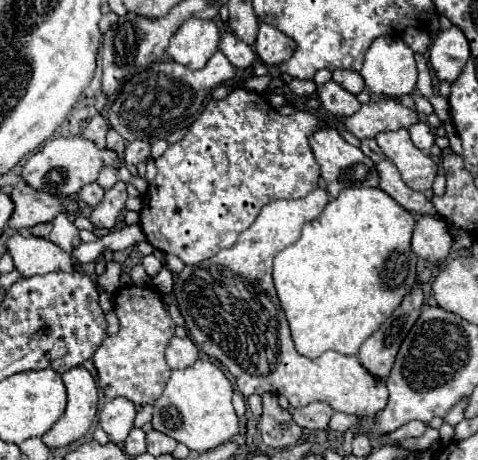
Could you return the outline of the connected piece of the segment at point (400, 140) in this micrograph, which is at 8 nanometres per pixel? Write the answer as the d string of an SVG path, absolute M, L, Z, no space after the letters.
M395 130L395 132L383 132L375 136L379 148L387 154L387 158L399 168L403 180L417 192L425 192L433 186L433 180L437 176L437 164L431 160L431 156L423 154L409 138L409 132Z

